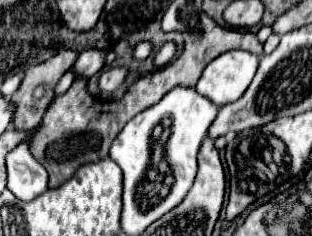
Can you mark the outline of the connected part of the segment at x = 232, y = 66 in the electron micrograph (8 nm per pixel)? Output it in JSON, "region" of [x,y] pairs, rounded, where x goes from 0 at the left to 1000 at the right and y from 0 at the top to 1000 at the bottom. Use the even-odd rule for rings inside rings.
{"region":[[[724,216],[673,258],[622,377],[699,453],[769,419],[795,377],[833,242],[795,216]]]}

